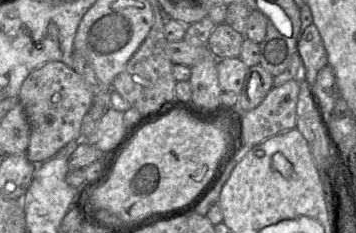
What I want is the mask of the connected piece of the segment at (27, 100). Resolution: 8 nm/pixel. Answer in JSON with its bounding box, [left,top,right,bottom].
[19,61,94,164]

